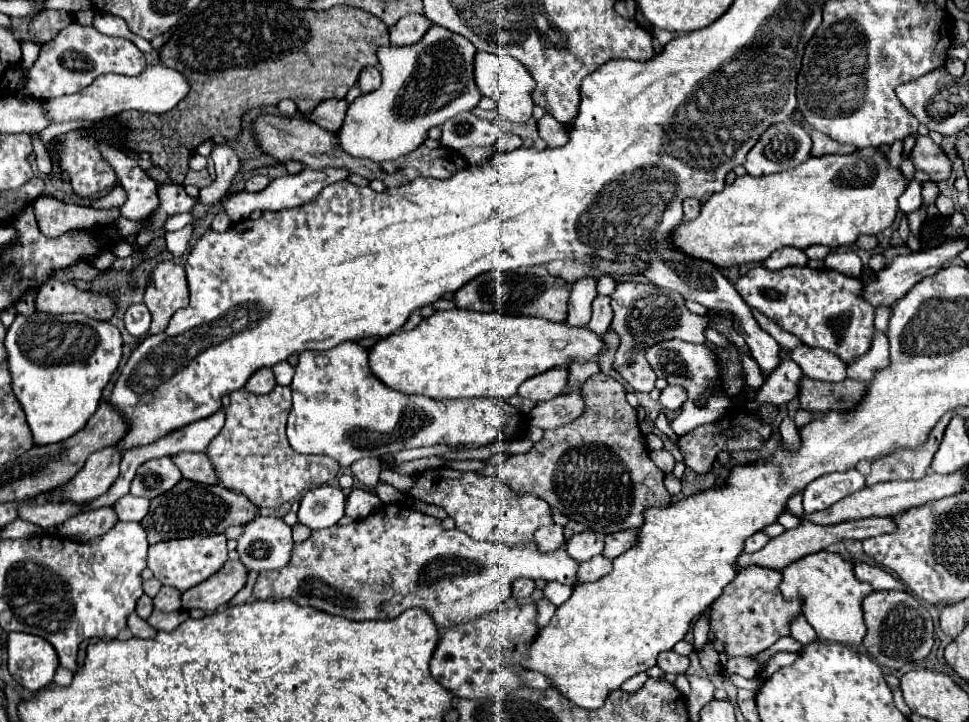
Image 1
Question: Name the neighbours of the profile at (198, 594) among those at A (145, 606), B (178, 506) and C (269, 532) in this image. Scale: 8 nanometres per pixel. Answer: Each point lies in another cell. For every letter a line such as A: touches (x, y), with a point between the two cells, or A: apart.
A: apart
B: apart
C: touches (243, 563)

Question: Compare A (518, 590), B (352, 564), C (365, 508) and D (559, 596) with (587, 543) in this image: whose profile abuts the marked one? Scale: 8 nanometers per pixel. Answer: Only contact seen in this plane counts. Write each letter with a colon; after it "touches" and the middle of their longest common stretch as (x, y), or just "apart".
A: apart
B: touches (569, 555)
C: apart
D: apart

